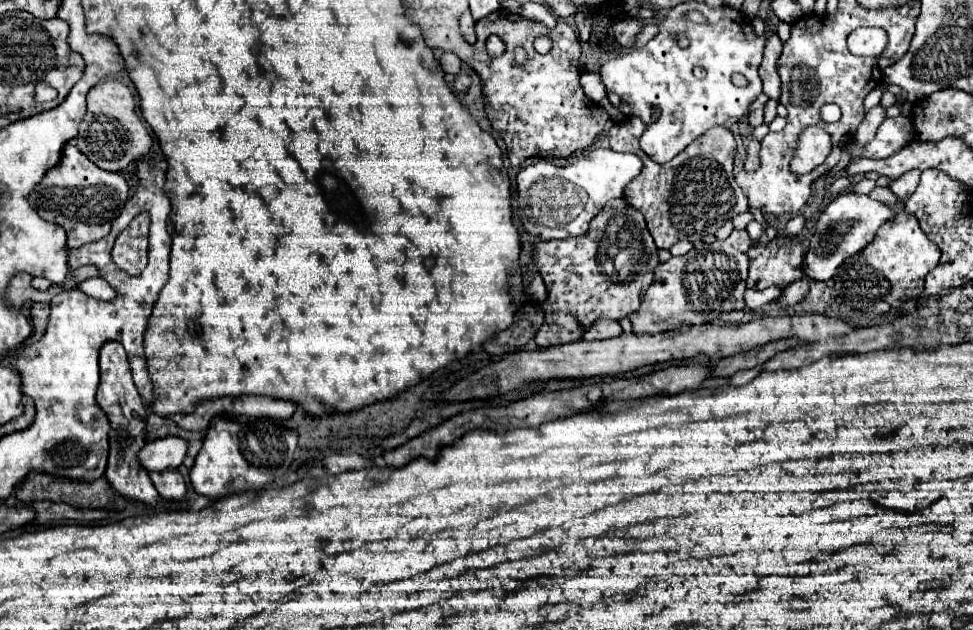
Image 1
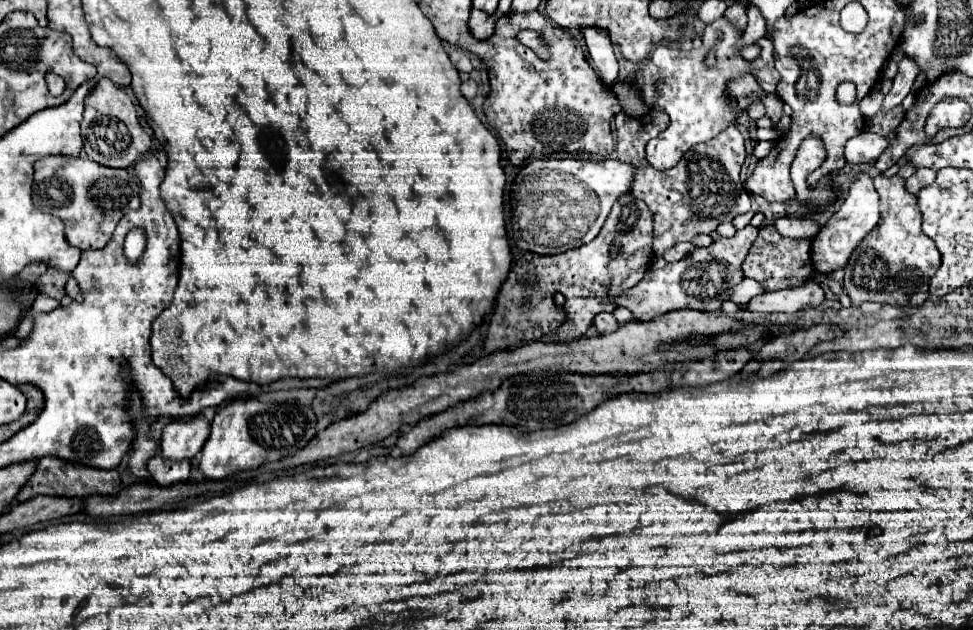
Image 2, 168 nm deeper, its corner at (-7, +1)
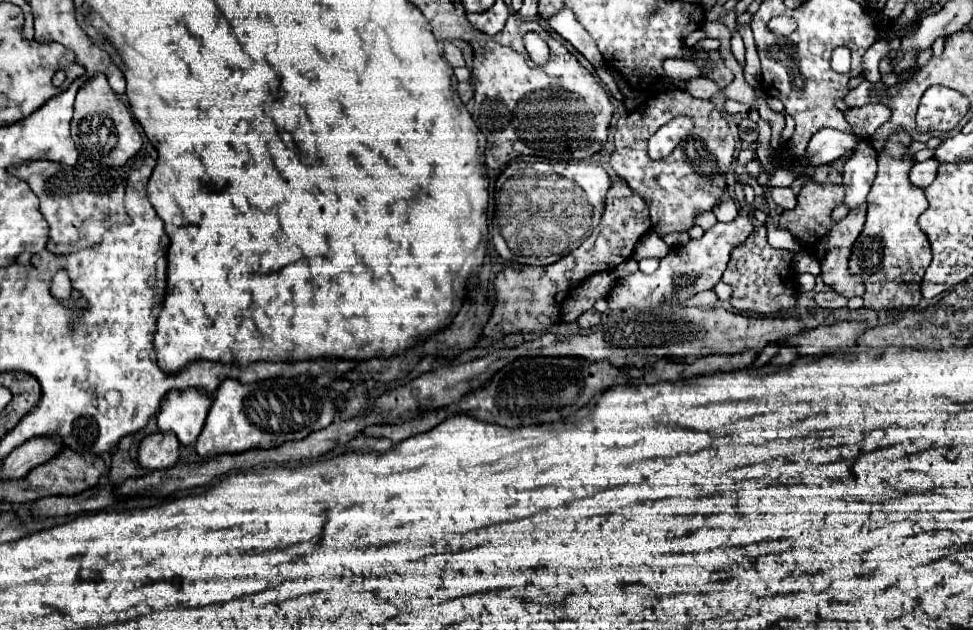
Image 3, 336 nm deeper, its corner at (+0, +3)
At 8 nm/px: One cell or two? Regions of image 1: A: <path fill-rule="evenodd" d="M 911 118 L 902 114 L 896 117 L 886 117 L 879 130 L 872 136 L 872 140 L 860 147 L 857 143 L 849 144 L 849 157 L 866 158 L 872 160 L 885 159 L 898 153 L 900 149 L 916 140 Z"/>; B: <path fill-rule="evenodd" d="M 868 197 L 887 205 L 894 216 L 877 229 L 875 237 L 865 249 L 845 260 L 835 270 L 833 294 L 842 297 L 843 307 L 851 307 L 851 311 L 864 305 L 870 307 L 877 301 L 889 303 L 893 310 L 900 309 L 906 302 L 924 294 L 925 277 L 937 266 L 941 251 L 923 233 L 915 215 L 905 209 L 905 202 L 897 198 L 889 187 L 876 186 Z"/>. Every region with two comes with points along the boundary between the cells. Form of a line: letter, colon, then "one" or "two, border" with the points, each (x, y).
A: one
B: one

